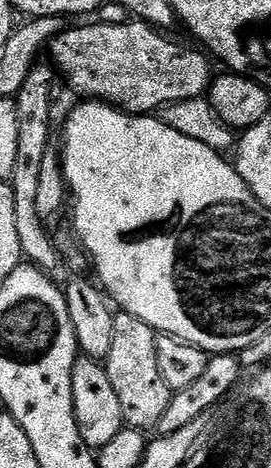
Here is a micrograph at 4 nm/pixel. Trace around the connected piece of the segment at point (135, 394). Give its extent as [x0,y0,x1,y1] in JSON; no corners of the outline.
[104,311,172,429]

